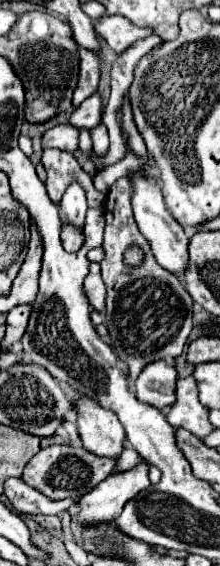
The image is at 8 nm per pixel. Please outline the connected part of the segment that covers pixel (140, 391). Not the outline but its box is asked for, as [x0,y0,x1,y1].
[135,363,177,411]

